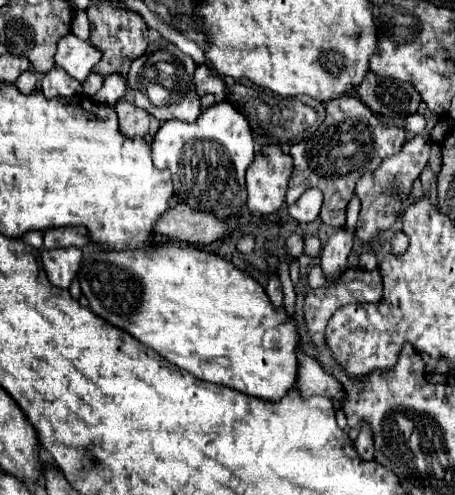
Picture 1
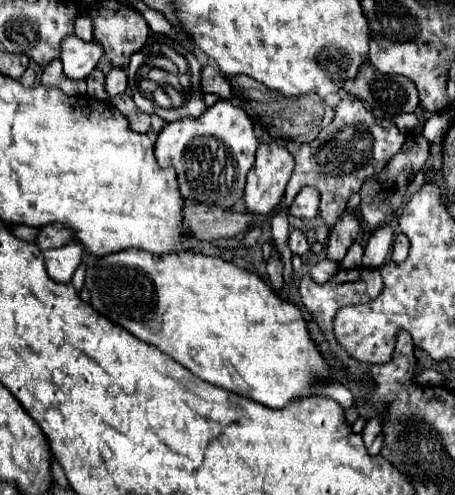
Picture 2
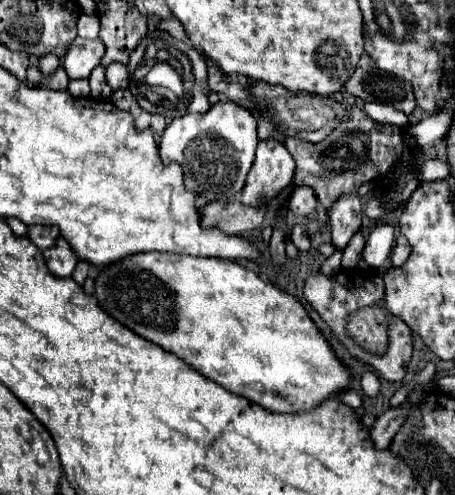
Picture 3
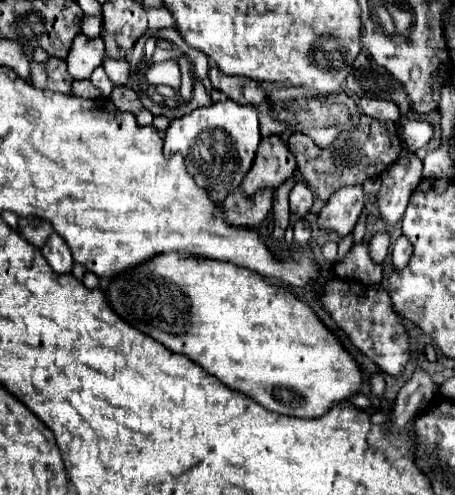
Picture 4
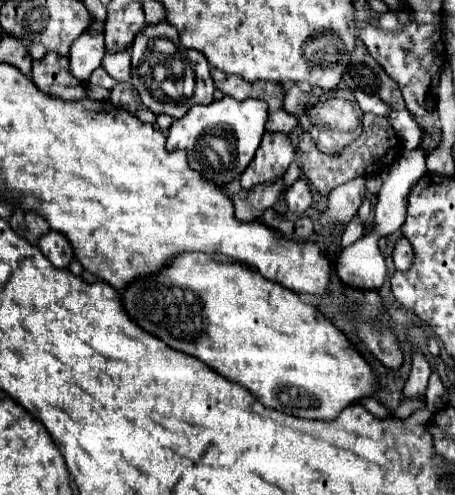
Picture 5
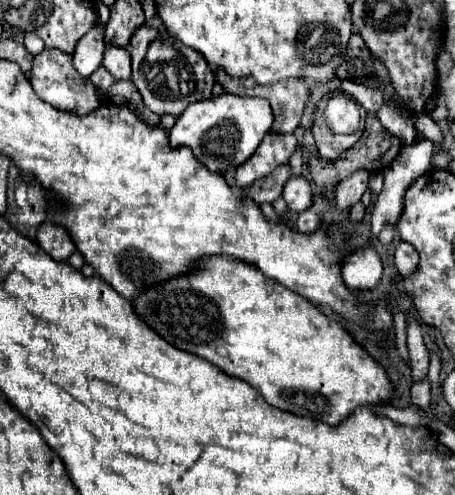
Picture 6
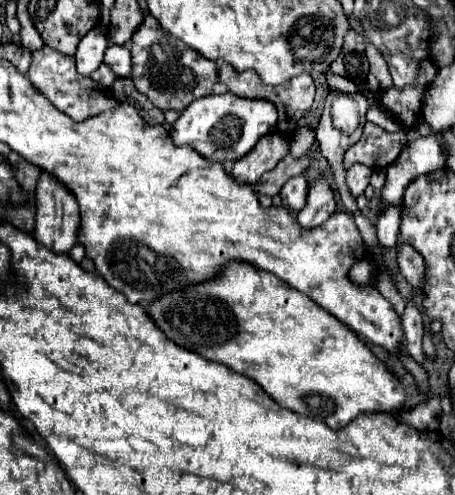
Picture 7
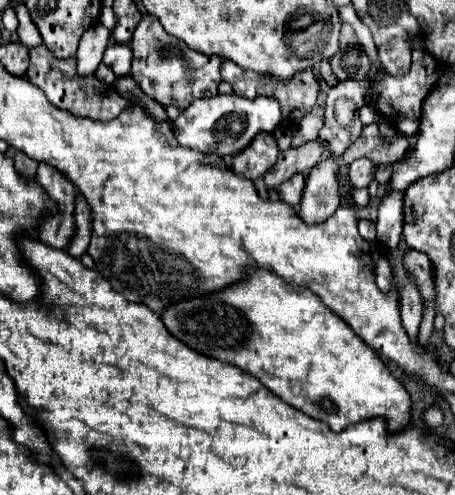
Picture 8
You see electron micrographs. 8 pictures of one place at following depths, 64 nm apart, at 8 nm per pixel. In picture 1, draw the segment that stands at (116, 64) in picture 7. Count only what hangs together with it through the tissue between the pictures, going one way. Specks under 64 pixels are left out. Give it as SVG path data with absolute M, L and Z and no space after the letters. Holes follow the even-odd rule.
M108 76L102 84L102 88L92 96L92 100L100 106L110 106L114 108L116 102L126 94L124 78L122 76Z

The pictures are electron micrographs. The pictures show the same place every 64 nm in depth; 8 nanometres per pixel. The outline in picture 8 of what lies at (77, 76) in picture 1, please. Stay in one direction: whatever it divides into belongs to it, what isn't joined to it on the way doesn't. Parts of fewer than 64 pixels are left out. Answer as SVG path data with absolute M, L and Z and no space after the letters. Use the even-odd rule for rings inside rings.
M96 24L88 28L88 32L84 32L76 52L80 76L90 76L96 72L108 44L110 44L110 30L104 28L104 24Z

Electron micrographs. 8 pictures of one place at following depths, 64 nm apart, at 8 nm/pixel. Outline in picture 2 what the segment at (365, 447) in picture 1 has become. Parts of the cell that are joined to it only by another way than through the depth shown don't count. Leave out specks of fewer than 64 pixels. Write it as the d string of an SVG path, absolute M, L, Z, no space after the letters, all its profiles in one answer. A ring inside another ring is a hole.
M370 418L362 430L362 440L370 456L376 456L380 452L380 420Z

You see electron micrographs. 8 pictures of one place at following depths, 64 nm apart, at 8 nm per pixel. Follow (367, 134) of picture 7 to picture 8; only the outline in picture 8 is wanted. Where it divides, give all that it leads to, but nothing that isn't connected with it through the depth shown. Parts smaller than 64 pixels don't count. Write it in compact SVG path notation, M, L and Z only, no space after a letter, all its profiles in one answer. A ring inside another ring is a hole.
M368 124L362 130L362 136L344 152L342 160L344 164L352 164L358 158L368 158L374 164L394 164L396 160L404 158L404 152L408 150L408 138L404 134L398 134L398 140L382 140L378 124Z

